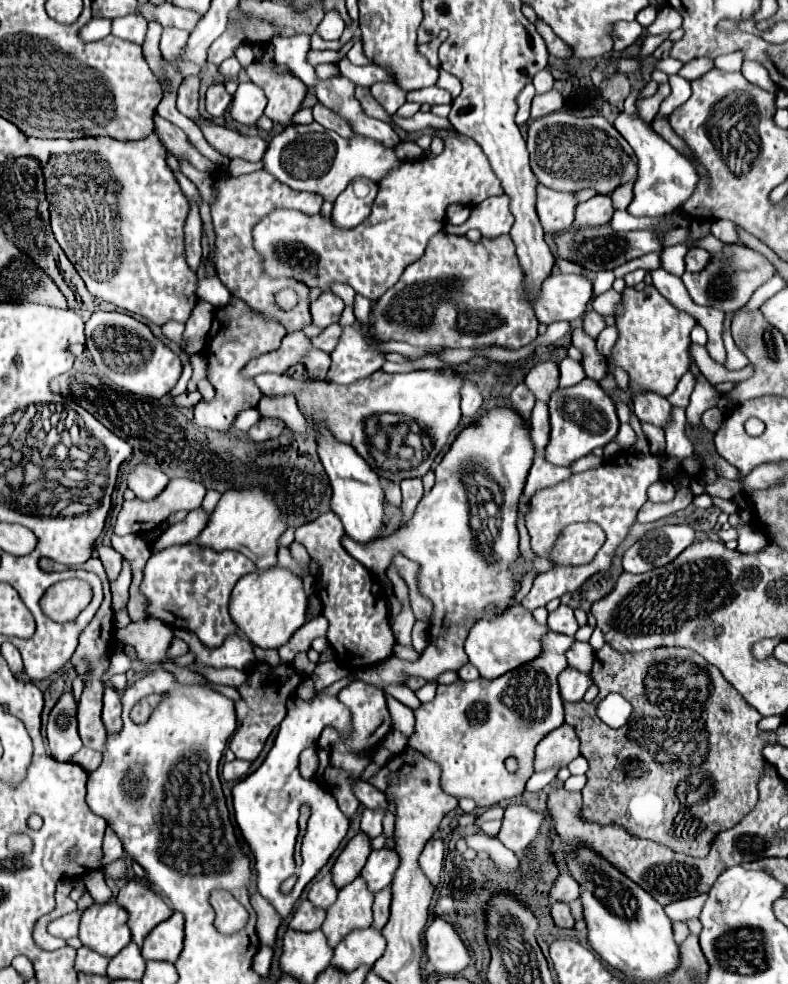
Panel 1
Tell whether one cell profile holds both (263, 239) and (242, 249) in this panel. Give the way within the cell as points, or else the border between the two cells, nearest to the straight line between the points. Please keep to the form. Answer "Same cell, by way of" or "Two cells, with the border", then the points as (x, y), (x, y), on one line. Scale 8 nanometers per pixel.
Two cells, with the border (273, 279), (263, 275), (261, 259), (259, 259), (258, 253), (253, 247), (252, 230), (266, 214), (278, 208), (288, 208)

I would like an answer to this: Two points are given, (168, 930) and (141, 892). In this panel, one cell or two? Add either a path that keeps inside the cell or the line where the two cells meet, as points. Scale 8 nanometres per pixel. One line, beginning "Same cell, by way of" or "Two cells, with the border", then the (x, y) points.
Two cells, with the border (141, 947), (144, 938), (155, 927), (158, 927), (158, 924), (170, 918), (175, 911)

